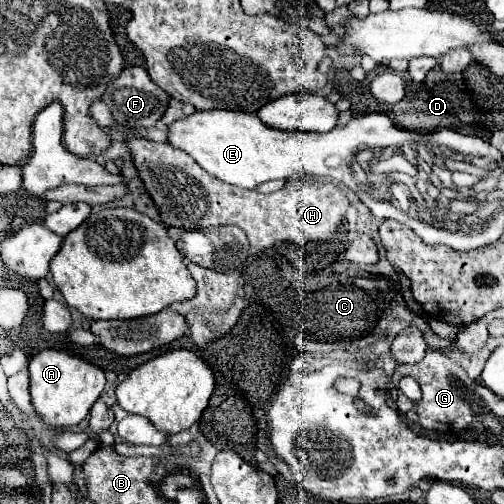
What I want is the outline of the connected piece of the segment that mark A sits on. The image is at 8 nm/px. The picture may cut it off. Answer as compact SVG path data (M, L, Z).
M44 349L32 355L28 363L28 373L30 373L32 407L38 419L44 423L44 427L52 431L78 425L90 413L90 407L100 397L106 385L106 377L102 369L70 353L54 351L54 349Z

